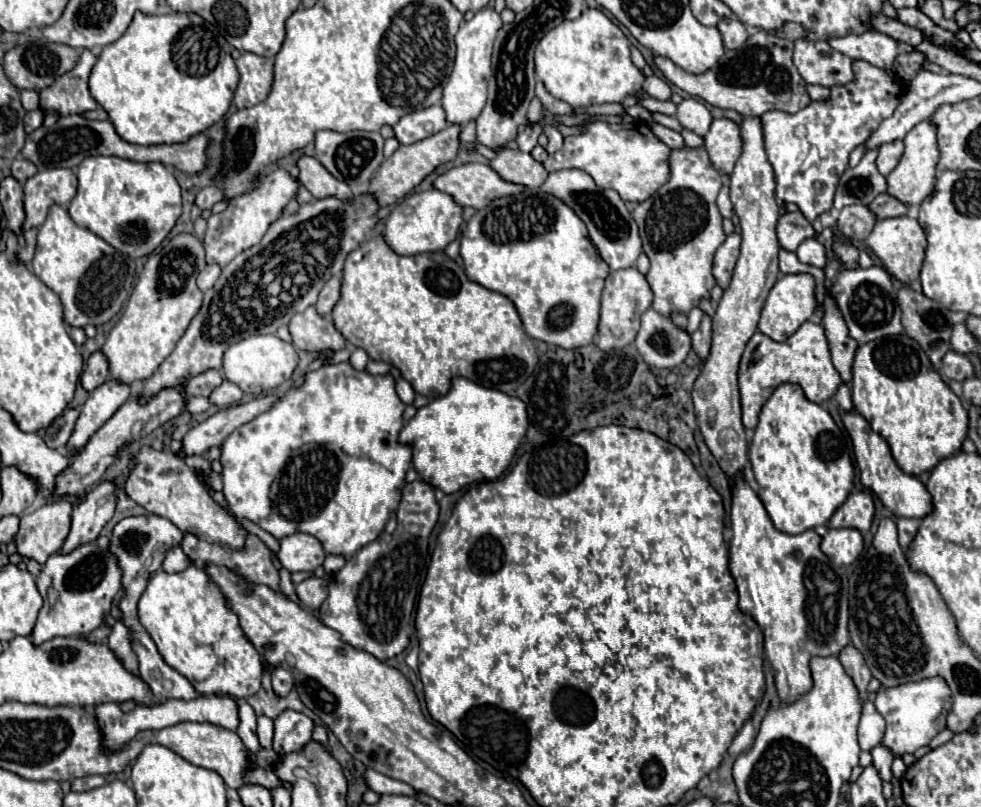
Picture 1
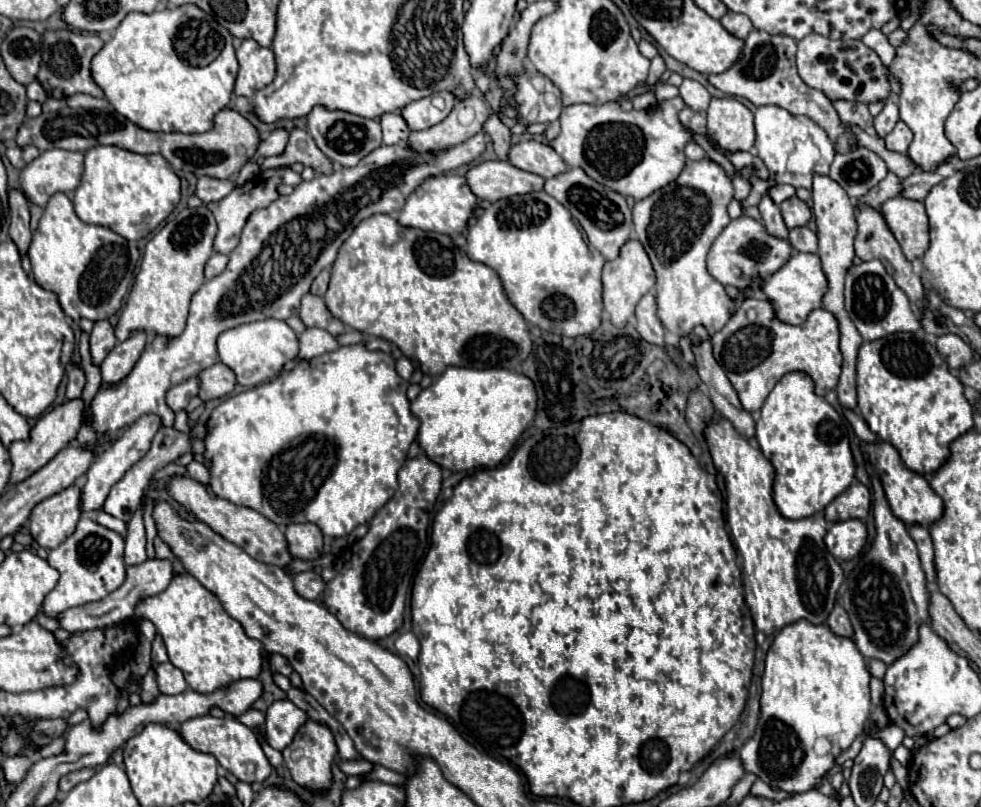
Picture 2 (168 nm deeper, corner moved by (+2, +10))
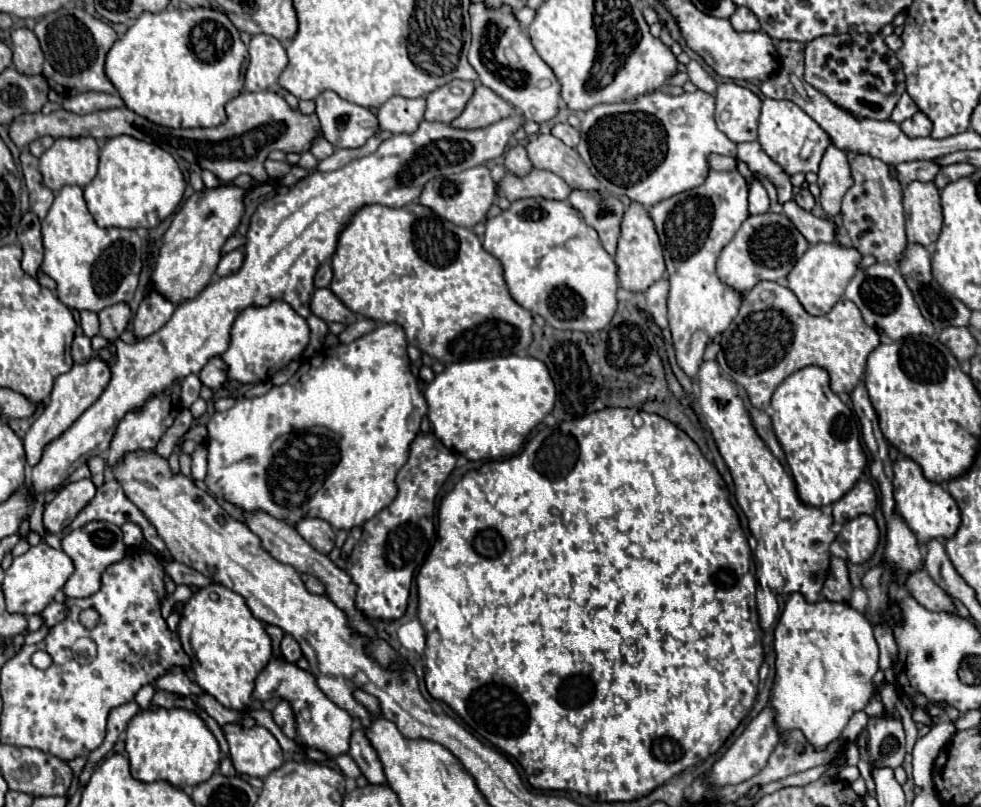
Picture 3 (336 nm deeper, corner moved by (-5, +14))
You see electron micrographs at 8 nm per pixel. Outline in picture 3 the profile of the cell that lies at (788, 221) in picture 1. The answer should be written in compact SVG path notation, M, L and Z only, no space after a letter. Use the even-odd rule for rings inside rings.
M807 188L799 190L799 192L793 196L793 200L795 200L803 210L807 210L807 212L811 212L813 206L815 206L815 200L813 200L813 196L811 196L811 192L809 192Z

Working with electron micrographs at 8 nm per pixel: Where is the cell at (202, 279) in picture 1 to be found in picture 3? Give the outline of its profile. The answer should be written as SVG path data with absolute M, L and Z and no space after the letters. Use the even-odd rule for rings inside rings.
M237 248L237 250L229 252L229 254L223 254L223 258L221 258L219 266L217 266L217 274L219 276L229 276L229 274L237 272L241 268L241 264L243 264L243 250Z

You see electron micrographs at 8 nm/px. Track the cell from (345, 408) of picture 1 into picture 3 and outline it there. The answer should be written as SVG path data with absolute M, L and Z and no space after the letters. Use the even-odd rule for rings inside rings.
M381 324L373 332L357 338L351 344L339 344L335 350L327 348L307 360L303 360L301 368L281 386L273 386L263 396L253 398L239 398L235 404L225 412L215 412L207 422L207 476L205 484L213 496L223 496L227 502L239 506L245 512L263 510L279 520L285 520L287 524L295 526L299 520L317 516L323 520L329 520L335 530L351 530L355 526L363 526L365 520L379 514L383 508L387 508L393 498L397 496L397 484L395 476L409 458L409 444L419 434L419 424L427 414L427 404L423 398L423 392L419 388L417 378L409 370L409 356L407 356L407 338L401 326L397 324Z

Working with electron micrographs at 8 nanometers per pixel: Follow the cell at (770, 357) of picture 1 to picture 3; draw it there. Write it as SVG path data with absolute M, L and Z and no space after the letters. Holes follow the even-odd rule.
M759 282L743 300L739 314L733 318L731 326L723 332L721 336L721 350L717 354L717 362L723 370L723 374L727 374L733 382L737 382L739 386L745 388L749 402L763 410L769 400L773 390L793 372L805 368L805 366L819 366L823 370L829 372L831 378L831 390L835 394L839 392L851 392L855 388L855 384L859 382L863 370L865 370L865 362L869 352L879 344L879 334L875 328L869 328L863 322L861 312L857 310L857 306L849 300L839 300L829 314L825 316L809 316L803 306L799 304L797 296L789 290L779 286L777 282Z

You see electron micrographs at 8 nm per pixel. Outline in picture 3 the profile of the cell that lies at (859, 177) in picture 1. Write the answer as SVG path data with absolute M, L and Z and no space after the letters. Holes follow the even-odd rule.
M903 94L903 96L901 96L901 100L897 102L897 106L895 106L895 110L893 110L893 114L891 114L891 118L889 118L889 120L897 122L897 124L901 124L903 120L911 118L917 110L919 110L919 108L917 108L917 104L911 100L911 96L909 96L909 94Z

